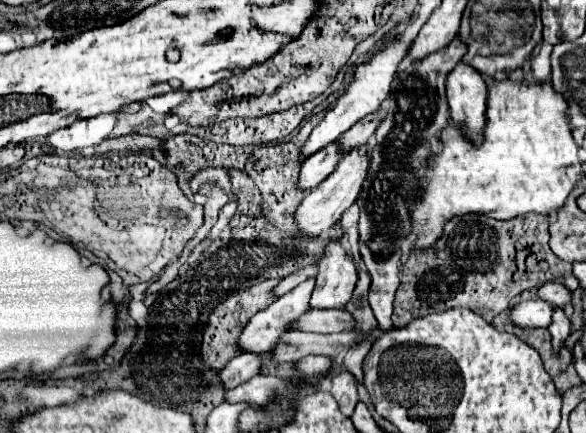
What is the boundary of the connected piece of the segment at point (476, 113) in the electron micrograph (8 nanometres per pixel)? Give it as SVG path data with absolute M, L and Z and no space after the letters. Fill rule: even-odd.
M458 62L458 66L454 66L454 70L446 78L446 98L448 98L452 120L464 126L466 134L472 138L474 144L480 142L482 128L486 126L486 96L488 96L488 88L482 74L470 68L468 64Z

